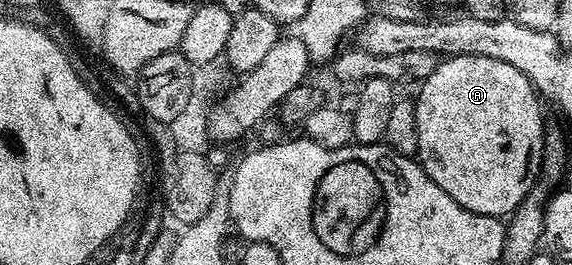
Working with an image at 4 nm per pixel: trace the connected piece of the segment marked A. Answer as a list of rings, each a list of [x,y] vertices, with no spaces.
[[[464,54],[463,56],[455,56],[454,58],[445,58],[438,61],[434,71],[421,80],[416,88],[418,88],[417,98],[415,97],[413,102],[415,136],[417,137],[415,157],[427,172],[427,176],[431,180],[435,180],[435,184],[439,184],[439,188],[443,188],[443,192],[447,192],[447,196],[451,196],[451,200],[455,200],[455,204],[467,208],[467,212],[504,219],[512,214],[513,211],[518,210],[522,200],[534,189],[535,183],[533,181],[538,181],[541,171],[541,156],[545,151],[545,131],[547,129],[547,124],[544,124],[545,116],[541,112],[542,99],[539,97],[538,90],[531,84],[528,76],[523,72],[519,72],[519,68],[515,68],[503,60],[491,60],[491,56],[467,56]]]

